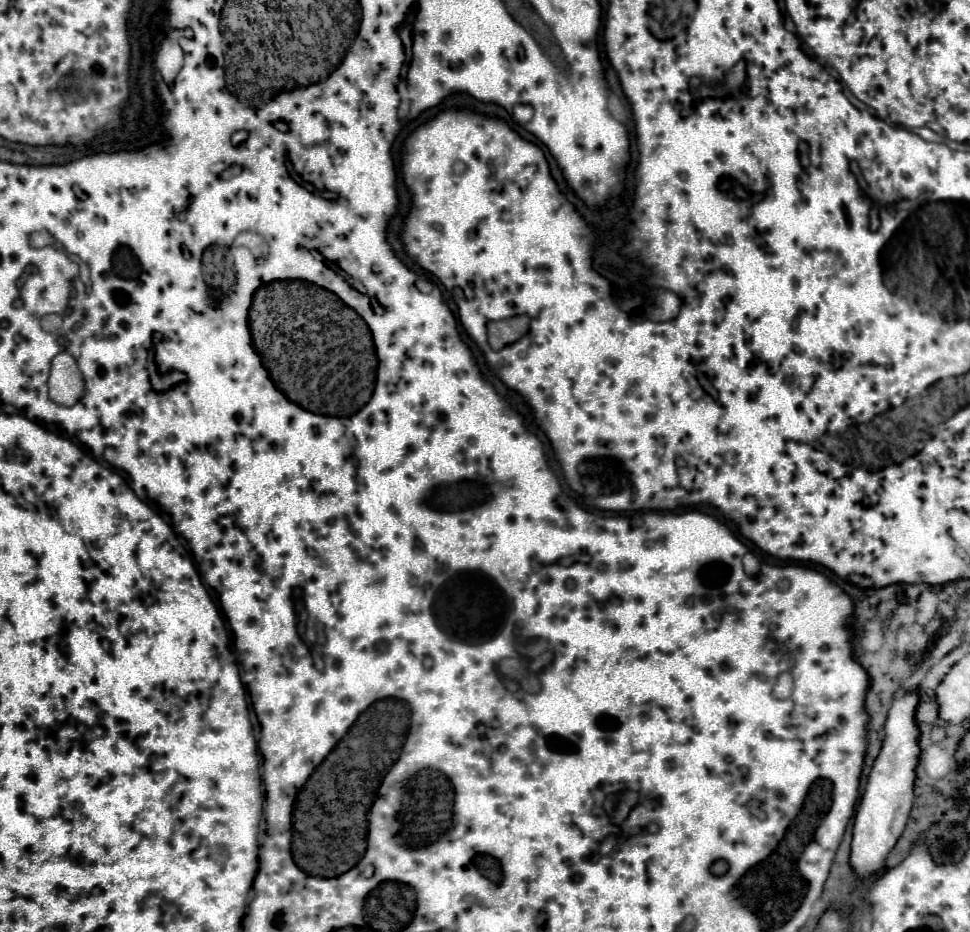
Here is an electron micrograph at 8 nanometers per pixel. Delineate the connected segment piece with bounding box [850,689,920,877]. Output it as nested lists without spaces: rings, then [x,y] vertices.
[[[918,689],[898,693],[888,711],[888,719],[884,725],[884,743],[880,755],[876,757],[872,771],[868,775],[868,783],[864,795],[860,799],[856,817],[854,817],[854,839],[852,839],[852,855],[850,865],[860,877],[866,877],[884,867],[884,859],[890,849],[896,845],[898,837],[904,831],[908,821],[908,813],[912,809],[912,787],[916,779],[916,763],[920,757],[920,729],[916,725],[916,705],[920,701]]]

